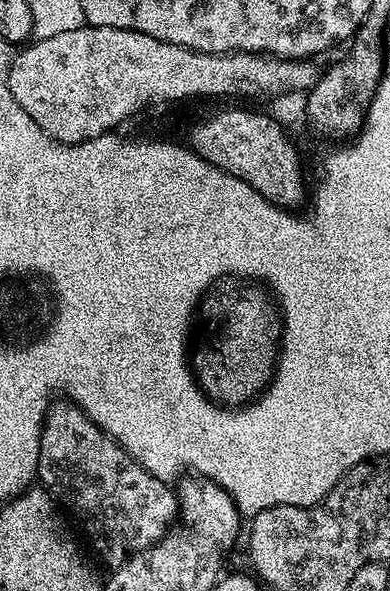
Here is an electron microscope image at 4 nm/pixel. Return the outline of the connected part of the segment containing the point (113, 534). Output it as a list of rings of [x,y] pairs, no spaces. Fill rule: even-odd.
[[[58,400],[46,412],[42,422],[40,456],[37,481],[54,495],[63,507],[70,509],[69,517],[82,525],[90,537],[94,550],[110,565],[117,568],[134,554],[155,546],[165,538],[178,517],[178,495],[167,483],[152,476],[112,436],[108,436],[86,415],[79,406],[69,400]]]

